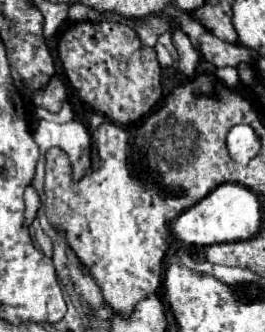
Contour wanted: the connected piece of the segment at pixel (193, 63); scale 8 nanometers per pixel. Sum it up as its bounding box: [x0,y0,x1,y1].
[173,30,199,76]

